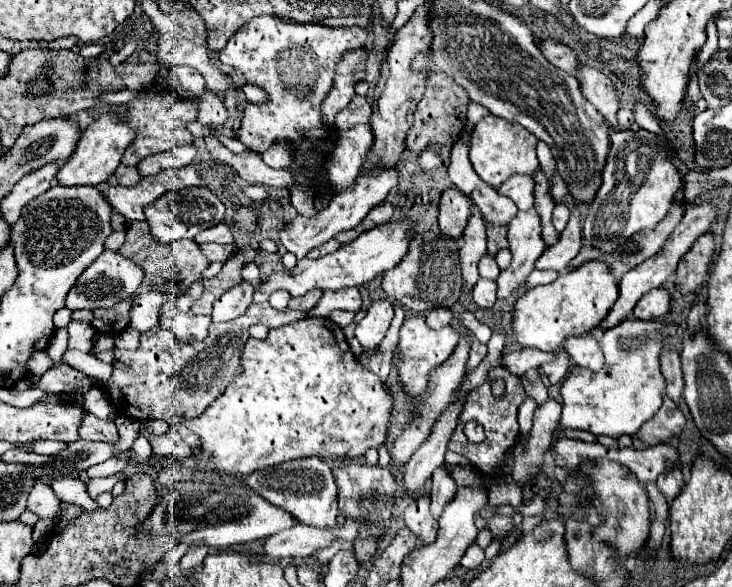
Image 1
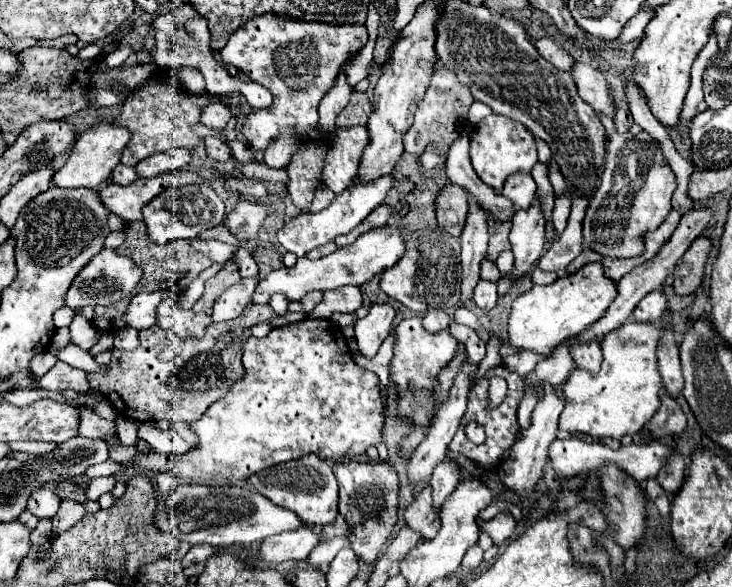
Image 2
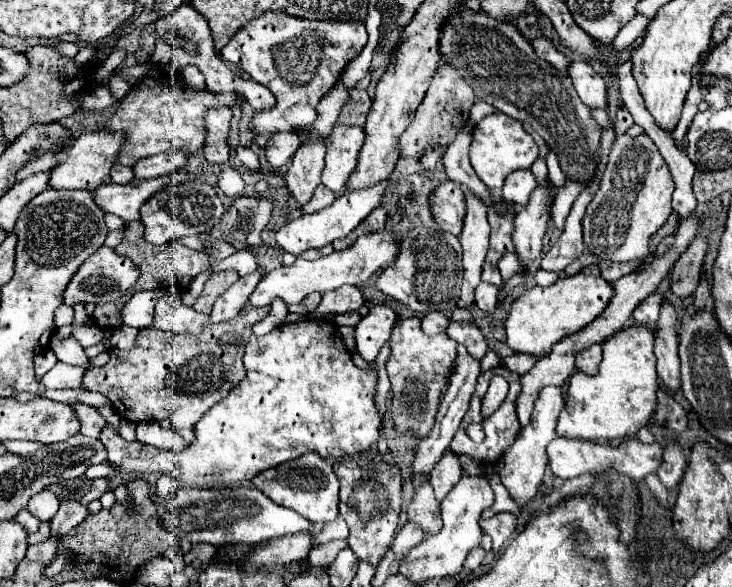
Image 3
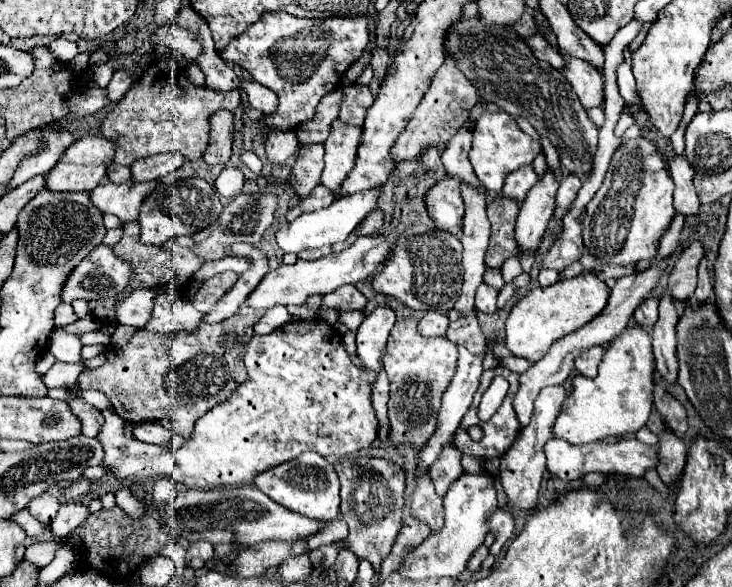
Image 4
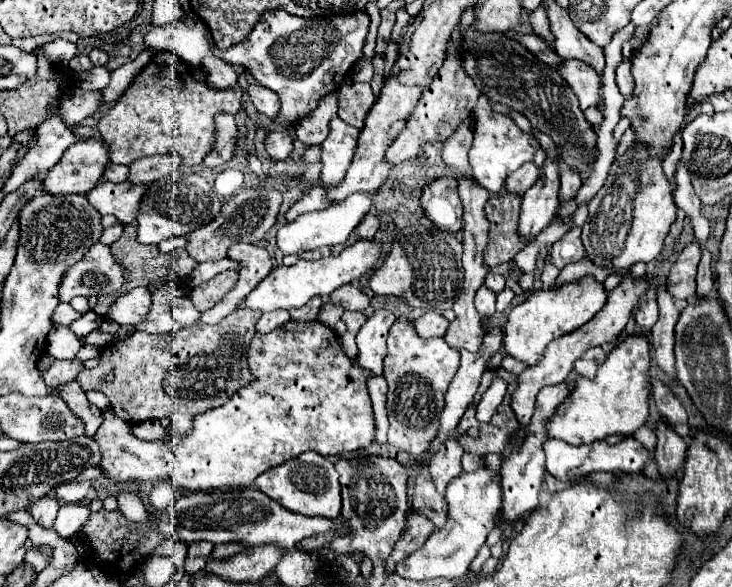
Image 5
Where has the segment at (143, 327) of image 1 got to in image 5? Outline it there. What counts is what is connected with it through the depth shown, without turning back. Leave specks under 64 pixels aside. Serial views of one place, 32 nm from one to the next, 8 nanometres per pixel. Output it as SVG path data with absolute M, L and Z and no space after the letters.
M140 286L118 296L108 310L108 318L118 324L134 326L136 322L142 322L146 318L148 306L150 306L150 294L144 286Z

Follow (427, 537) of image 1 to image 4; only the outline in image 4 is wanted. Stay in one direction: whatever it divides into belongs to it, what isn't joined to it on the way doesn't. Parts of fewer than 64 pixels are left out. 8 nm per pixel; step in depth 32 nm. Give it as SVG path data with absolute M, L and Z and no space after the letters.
M426 470L418 476L416 490L412 494L410 514L414 518L428 522L432 526L432 532L440 530L444 526L444 504L442 504L442 498L436 494L434 484Z

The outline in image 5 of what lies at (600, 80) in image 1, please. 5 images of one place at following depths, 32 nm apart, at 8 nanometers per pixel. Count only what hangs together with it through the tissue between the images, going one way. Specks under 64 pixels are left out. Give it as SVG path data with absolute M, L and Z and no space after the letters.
M562 60L560 62L560 74L566 80L566 84L574 90L580 102L580 110L586 110L590 106L596 106L600 100L600 76L592 66L580 60Z

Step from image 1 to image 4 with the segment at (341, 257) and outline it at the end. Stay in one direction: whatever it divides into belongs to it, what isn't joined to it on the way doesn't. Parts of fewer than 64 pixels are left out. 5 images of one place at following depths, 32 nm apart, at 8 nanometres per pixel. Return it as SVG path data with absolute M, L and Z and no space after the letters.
M360 236L350 248L342 250L340 254L330 254L330 256L324 256L324 258L314 260L314 262L298 260L294 266L282 264L280 268L270 270L264 276L260 286L256 286L256 290L248 296L248 306L258 308L258 310L270 310L276 304L282 304L282 306L296 304L296 306L300 306L312 294L324 296L324 294L334 292L336 288L340 288L344 284L362 282L364 278L374 274L380 264L384 264L388 260L388 254L390 254L388 242L382 236Z

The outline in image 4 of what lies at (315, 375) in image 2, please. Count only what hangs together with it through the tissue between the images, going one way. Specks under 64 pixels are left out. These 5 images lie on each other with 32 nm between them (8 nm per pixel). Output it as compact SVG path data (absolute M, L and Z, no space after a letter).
M322 320L286 322L266 336L254 334L248 344L244 362L250 376L248 382L244 382L244 386L238 386L236 394L232 394L228 402L214 406L204 416L200 416L194 424L192 436L184 440L180 448L154 446L130 438L124 434L124 420L112 408L104 410L104 424L96 436L96 440L104 448L102 466L120 480L170 476L176 484L190 489L210 490L250 484L260 472L294 460L306 450L314 450L322 456L342 456L374 444L378 420L372 408L370 386L376 380L376 374L372 374L372 370L360 370L352 364L334 326L330 328Z

